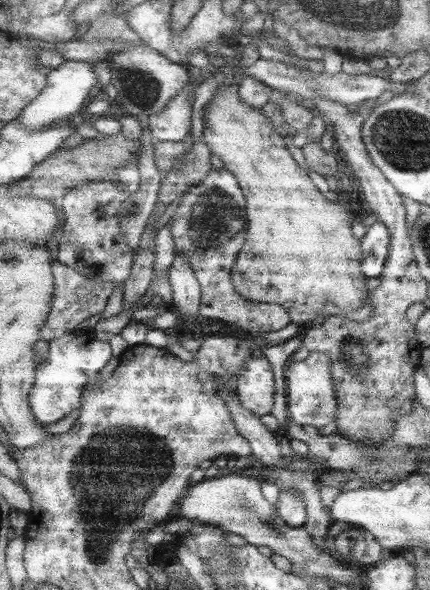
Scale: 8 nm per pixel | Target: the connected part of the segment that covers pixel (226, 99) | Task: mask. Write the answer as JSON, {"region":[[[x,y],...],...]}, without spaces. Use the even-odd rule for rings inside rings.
{"region":[[[230,75],[223,83],[220,83],[205,107],[206,111],[203,117],[204,127],[202,135],[211,154],[216,155],[216,157],[224,163],[224,170],[234,175],[245,198],[246,221],[248,221],[248,226],[246,226],[246,233],[241,237],[241,240],[244,241],[244,245],[235,259],[234,267],[232,267],[230,275],[230,281],[232,281],[236,293],[242,295],[242,297],[248,299],[248,301],[273,303],[285,307],[291,317],[291,322],[296,324],[313,321],[318,315],[323,315],[325,318],[330,315],[337,315],[347,317],[349,320],[365,320],[372,311],[370,303],[370,301],[372,301],[370,300],[370,293],[372,293],[372,291],[367,290],[366,283],[368,278],[364,278],[364,274],[361,270],[362,250],[360,239],[354,238],[352,234],[352,223],[350,219],[355,217],[355,215],[351,213],[345,197],[339,201],[332,201],[326,199],[326,197],[320,193],[308,176],[309,173],[304,171],[302,167],[299,167],[289,153],[283,136],[276,132],[272,120],[264,116],[261,109],[249,106],[246,102],[243,102],[243,99],[240,99],[238,90],[239,84],[232,79]]]}

